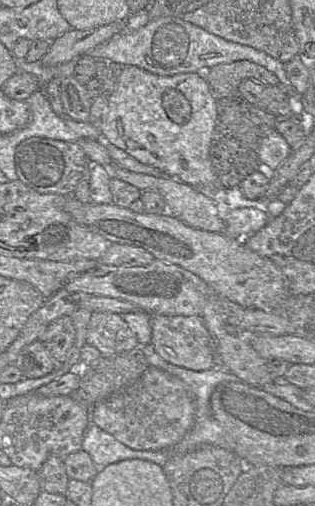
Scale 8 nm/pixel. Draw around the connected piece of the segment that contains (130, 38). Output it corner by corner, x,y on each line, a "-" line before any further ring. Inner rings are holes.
160,17
149,20
145,25
131,31
124,30
119,35
88,50
85,55
94,59
104,59
122,66
134,65
160,76
172,76
181,73
204,74
211,67
239,60
249,60
273,72
280,87
286,94
295,94
286,72
285,63
268,55
264,51
226,40
204,29
174,17

